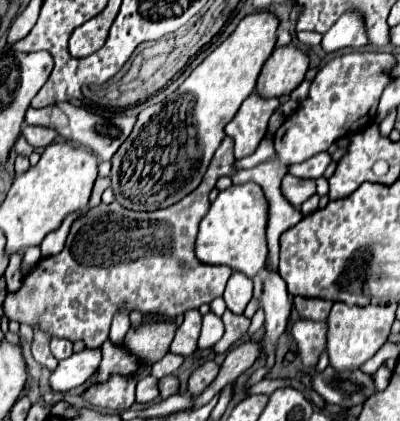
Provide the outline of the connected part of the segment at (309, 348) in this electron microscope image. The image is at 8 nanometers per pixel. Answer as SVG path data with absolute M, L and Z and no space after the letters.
M298 320L292 328L292 336L298 346L298 356L302 358L304 366L314 366L322 350L326 350L326 322L312 322L312 320Z

